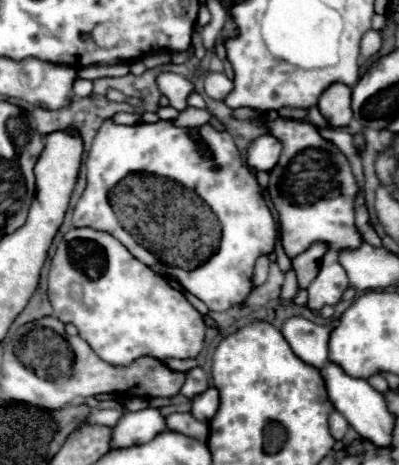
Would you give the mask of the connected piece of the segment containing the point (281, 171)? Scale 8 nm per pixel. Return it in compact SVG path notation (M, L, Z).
M286 119L266 121L266 125L284 145L278 163L270 171L268 183L268 193L280 215L284 253L292 259L314 243L326 243L328 247L320 261L316 279L308 285L308 309L320 311L324 305L336 305L350 287L338 255L344 249L358 249L364 243L364 237L354 223L354 203L360 187L352 175L348 159L340 149L328 141L320 141L320 147L310 147L310 129L316 127Z

